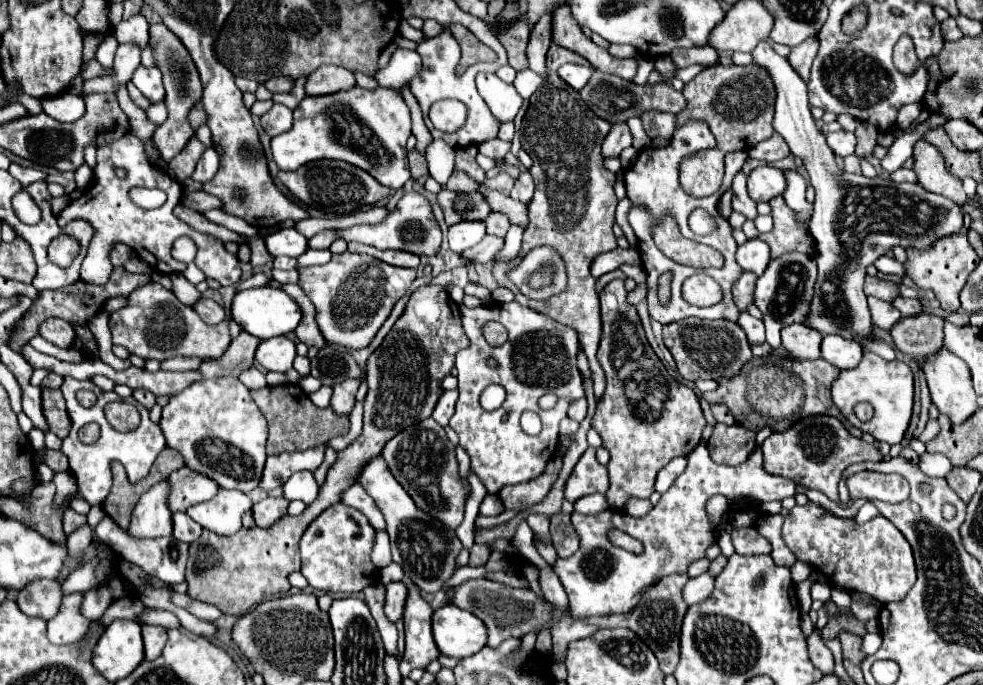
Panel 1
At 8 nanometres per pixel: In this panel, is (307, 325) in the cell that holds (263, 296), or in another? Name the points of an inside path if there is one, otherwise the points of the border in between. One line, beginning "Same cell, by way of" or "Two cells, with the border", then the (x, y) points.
Two cells, with the border (282, 288), (288, 295), (294, 298), (294, 301), (298, 303), (303, 313), (303, 317), (300, 324), (295, 328), (295, 332)

